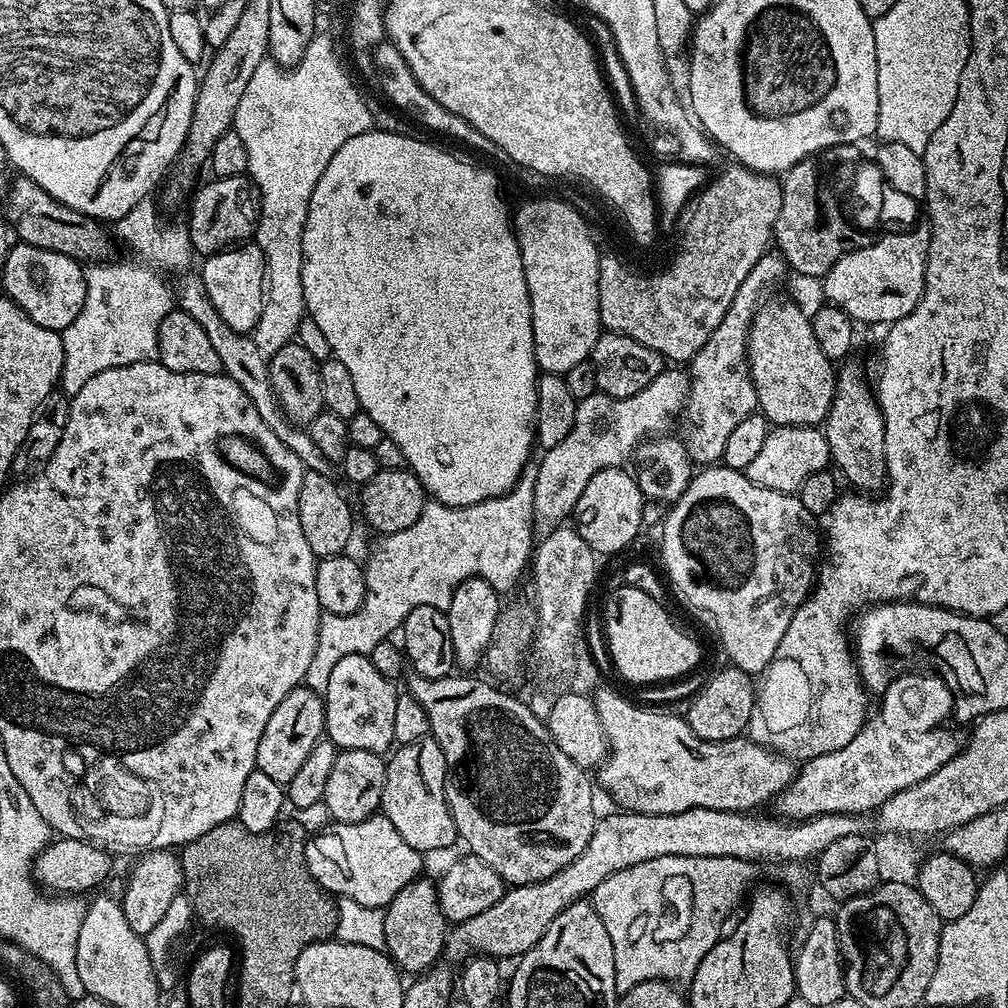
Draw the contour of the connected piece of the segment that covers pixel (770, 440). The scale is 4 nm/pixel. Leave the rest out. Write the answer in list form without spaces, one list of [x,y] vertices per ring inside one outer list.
[[[776,426],[769,431],[766,443],[750,462],[750,466],[742,471],[750,478],[750,482],[754,482],[754,486],[796,494],[799,493],[802,482],[810,478],[810,474],[825,471],[829,464],[828,443],[819,427]]]

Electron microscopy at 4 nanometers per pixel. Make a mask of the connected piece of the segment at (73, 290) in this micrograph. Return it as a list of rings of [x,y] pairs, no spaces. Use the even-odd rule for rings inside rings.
[[[16,242],[8,252],[2,272],[4,272],[3,295],[43,328],[52,328],[55,332],[63,333],[64,328],[70,326],[74,318],[78,318],[82,302],[86,302],[85,269],[81,261],[66,254]]]

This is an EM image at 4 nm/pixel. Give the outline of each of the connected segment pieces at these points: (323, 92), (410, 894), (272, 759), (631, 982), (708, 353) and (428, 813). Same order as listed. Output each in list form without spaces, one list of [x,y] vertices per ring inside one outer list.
[[[323,34],[313,36],[310,46],[306,46],[306,54],[302,54],[300,61],[292,68],[283,68],[271,58],[259,62],[239,99],[234,130],[246,146],[247,175],[260,193],[260,221],[254,242],[264,251],[266,299],[262,318],[254,329],[254,339],[265,358],[271,358],[275,352],[282,350],[282,346],[293,343],[298,326],[306,318],[302,290],[302,230],[310,210],[310,194],[314,194],[314,186],[318,186],[322,170],[330,166],[330,158],[338,154],[338,146],[343,146],[345,142],[350,142],[350,138],[372,127],[372,112],[363,94],[348,77],[331,38]]]
[[[417,878],[410,881],[406,886],[402,886],[402,890],[398,890],[398,894],[394,894],[394,898],[389,902],[387,908],[383,909],[385,920],[384,948],[392,957],[396,967],[404,974],[408,974],[408,972],[423,974],[429,971],[439,961],[436,959],[442,954],[445,955],[446,952],[446,937],[450,932],[450,924],[444,919],[442,906],[438,902],[437,881],[424,879]]]
[[[307,686],[290,690],[290,694],[286,694],[286,698],[278,702],[278,710],[270,714],[266,730],[262,730],[256,755],[256,771],[267,774],[274,778],[274,782],[287,786],[290,778],[294,778],[294,774],[298,774],[298,770],[306,762],[310,750],[314,750],[314,746],[324,735],[323,695]]]
[[[663,856],[602,881],[590,899],[614,946],[617,993],[647,980],[691,981],[702,958],[721,940],[724,923],[751,886],[756,868],[751,860],[730,856]]]
[[[776,250],[765,252],[754,270],[746,274],[746,282],[738,286],[738,294],[734,294],[730,310],[726,310],[722,322],[718,322],[714,334],[706,338],[706,346],[702,346],[702,350],[698,350],[687,365],[688,397],[684,400],[678,420],[678,436],[693,465],[712,466],[722,461],[722,450],[726,450],[726,442],[734,426],[757,411],[754,382],[748,372],[748,331],[757,308],[769,295],[768,288],[774,287],[783,278],[784,272],[786,261],[783,255]]]
[[[425,738],[399,745],[387,757],[386,763],[386,786],[382,790],[380,812],[394,822],[394,830],[398,830],[402,839],[421,854],[440,852],[457,843],[454,818],[448,809],[444,789],[448,784],[448,763],[438,742]]]

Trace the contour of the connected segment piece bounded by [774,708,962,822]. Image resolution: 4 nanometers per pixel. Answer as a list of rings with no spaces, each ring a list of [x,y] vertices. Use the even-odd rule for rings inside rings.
[[[877,709],[865,720],[862,730],[842,746],[842,750],[834,750],[830,754],[815,756],[810,761],[803,763],[792,781],[782,789],[774,801],[779,815],[785,820],[809,820],[822,814],[872,814],[894,794],[930,778],[935,770],[942,770],[950,758],[960,752],[961,741],[952,737],[948,726],[930,727],[924,732],[924,716],[912,716],[912,720],[900,720],[900,716],[888,716],[888,712]]]

